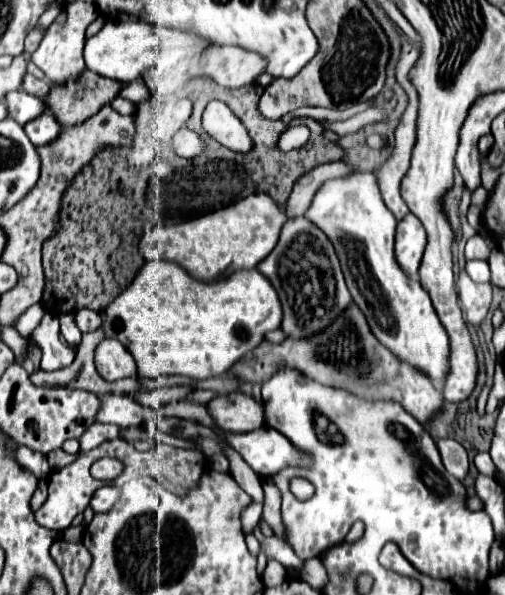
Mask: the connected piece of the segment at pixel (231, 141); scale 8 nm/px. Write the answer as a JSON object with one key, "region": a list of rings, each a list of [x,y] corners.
{"region":[[[213,100],[207,104],[207,108],[203,112],[203,130],[233,152],[245,154],[253,148],[253,140],[249,136],[249,130],[219,100]]]}

